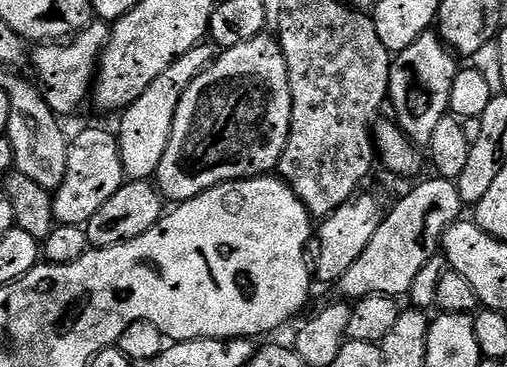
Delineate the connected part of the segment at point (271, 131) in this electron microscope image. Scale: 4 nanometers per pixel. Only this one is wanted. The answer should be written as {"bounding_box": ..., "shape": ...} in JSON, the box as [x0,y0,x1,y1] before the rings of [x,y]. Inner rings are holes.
{"bounding_box":[155,33,291,204],"shape":[[[262,33],[243,45],[226,47],[207,70],[187,85],[187,93],[183,93],[179,109],[175,109],[171,141],[167,141],[167,153],[163,153],[163,161],[159,161],[155,186],[166,200],[173,199],[172,202],[178,204],[221,183],[268,176],[277,170],[290,129],[291,85],[280,42],[276,38],[268,39],[268,34]]]}

